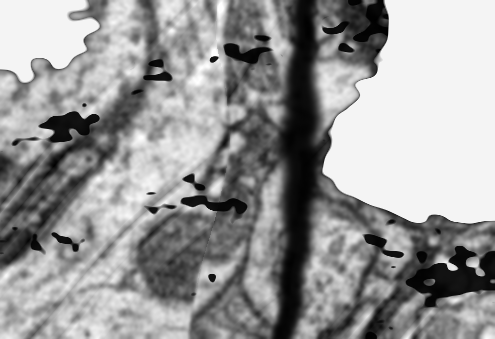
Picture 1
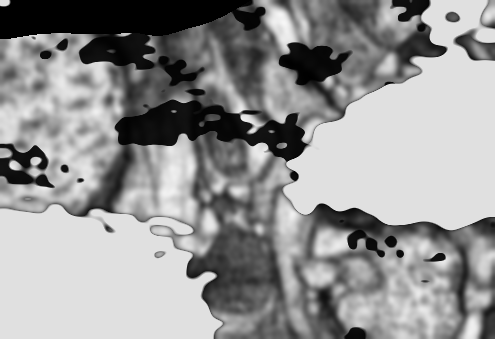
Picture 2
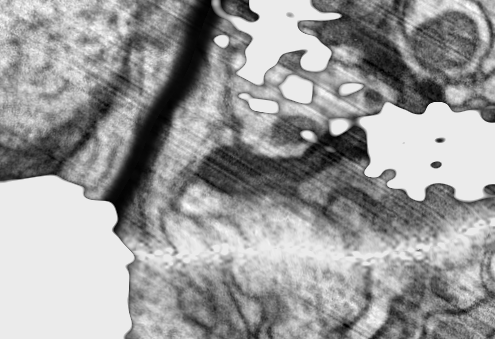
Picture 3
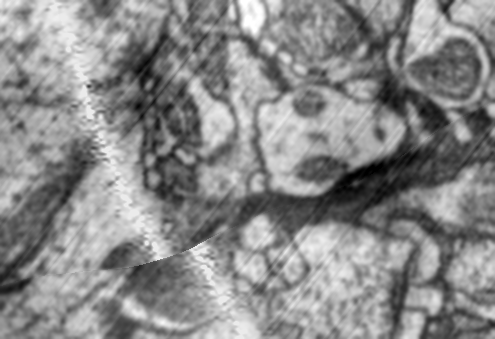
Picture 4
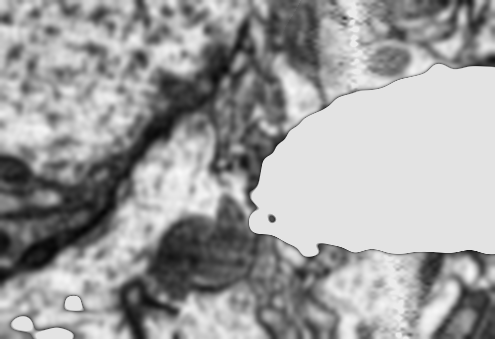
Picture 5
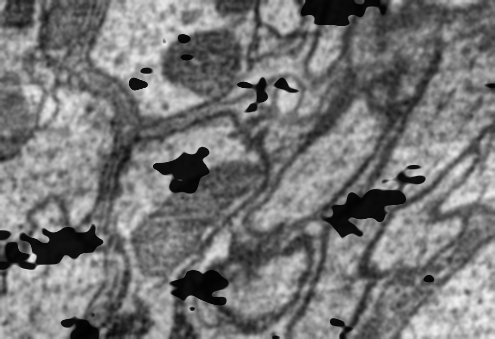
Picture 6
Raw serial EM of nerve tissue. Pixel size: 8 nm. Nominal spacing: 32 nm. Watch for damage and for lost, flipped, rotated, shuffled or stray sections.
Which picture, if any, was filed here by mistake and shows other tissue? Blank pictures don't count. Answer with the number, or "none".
6

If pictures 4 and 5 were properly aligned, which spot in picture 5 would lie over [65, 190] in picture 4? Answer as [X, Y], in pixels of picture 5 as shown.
[127, 161]

